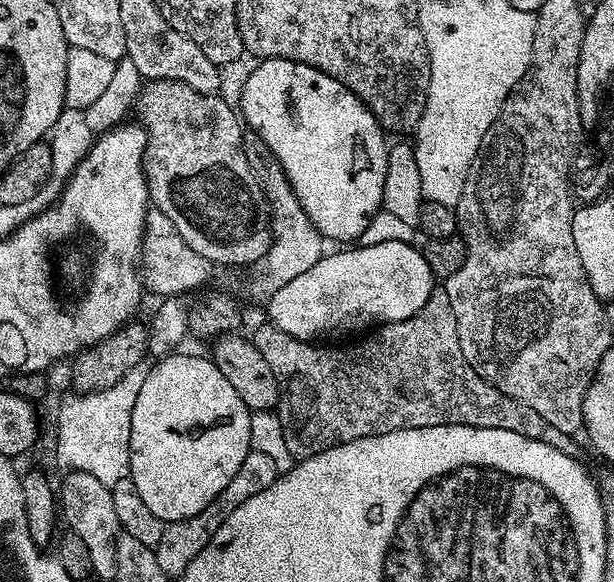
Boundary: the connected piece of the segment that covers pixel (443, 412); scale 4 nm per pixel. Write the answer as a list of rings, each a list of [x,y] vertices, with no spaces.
[[[435,289],[431,293],[431,297],[427,301],[427,305],[423,305],[423,309],[419,309],[419,313],[415,313],[411,317],[407,317],[403,321],[395,321],[394,323],[386,323],[378,326],[372,332],[370,339],[365,339],[362,343],[357,343],[354,347],[316,347],[318,344],[313,341],[303,339],[295,339],[283,333],[278,327],[272,325],[264,325],[258,329],[254,335],[251,335],[251,341],[259,349],[259,353],[263,353],[267,365],[271,365],[271,373],[277,382],[279,389],[279,398],[277,398],[277,406],[275,408],[279,417],[279,425],[283,425],[283,441],[287,441],[287,453],[291,453],[291,457],[295,461],[306,459],[307,457],[315,457],[315,453],[323,453],[323,449],[334,447],[340,443],[346,443],[352,439],[359,437],[375,437],[383,433],[391,433],[399,429],[419,429],[420,427],[434,427],[435,425],[467,425],[468,427],[502,427],[508,431],[519,433],[523,437],[531,437],[535,441],[543,441],[547,445],[551,445],[555,449],[559,449],[559,453],[567,453],[574,457],[580,456],[581,447],[576,442],[574,436],[567,433],[559,433],[559,429],[555,429],[555,425],[550,425],[548,421],[543,421],[543,417],[539,417],[539,413],[535,413],[535,409],[531,409],[527,405],[523,405],[523,401],[519,401],[515,397],[507,397],[499,389],[491,386],[486,379],[479,377],[479,373],[475,373],[475,369],[471,369],[471,365],[463,357],[463,349],[459,349],[459,333],[457,332],[457,322],[455,321],[455,313],[449,304],[449,293],[445,289]]]

